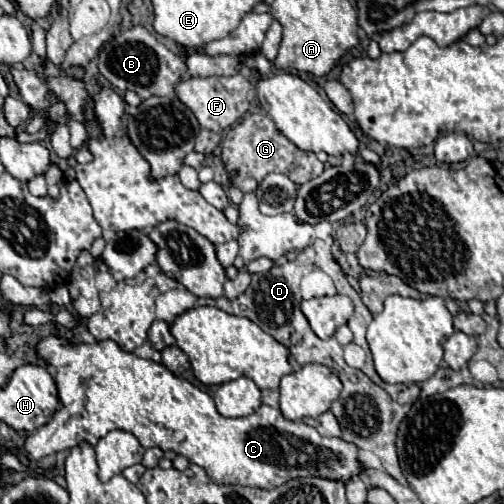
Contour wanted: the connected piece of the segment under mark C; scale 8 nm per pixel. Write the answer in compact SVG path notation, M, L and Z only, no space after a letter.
M58 335L42 337L36 345L36 357L46 361L46 365L56 367L56 387L62 407L54 413L52 421L36 429L26 439L26 453L32 461L38 461L50 453L72 449L80 443L96 445L100 437L108 431L122 429L138 437L138 441L148 447L160 447L162 451L174 451L188 457L190 463L196 463L206 469L206 473L216 483L238 483L248 487L274 489L294 477L326 477L348 481L352 475L360 475L362 463L358 461L356 447L342 439L322 437L314 427L302 421L288 421L280 409L262 405L256 413L238 419L226 419L216 411L214 399L194 387L188 381L178 379L162 363L152 359L142 359L134 353L122 351L114 341L96 341L96 343L72 343Z

